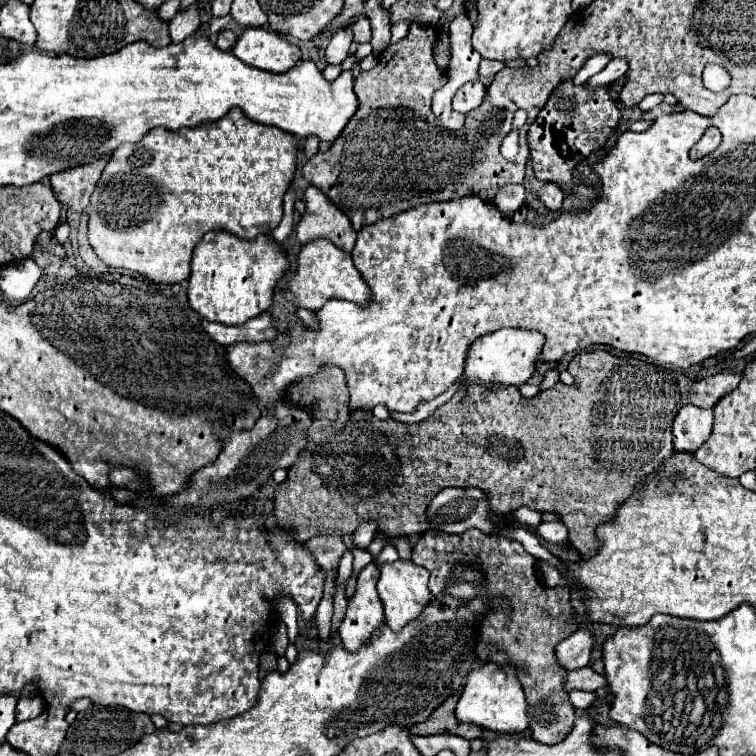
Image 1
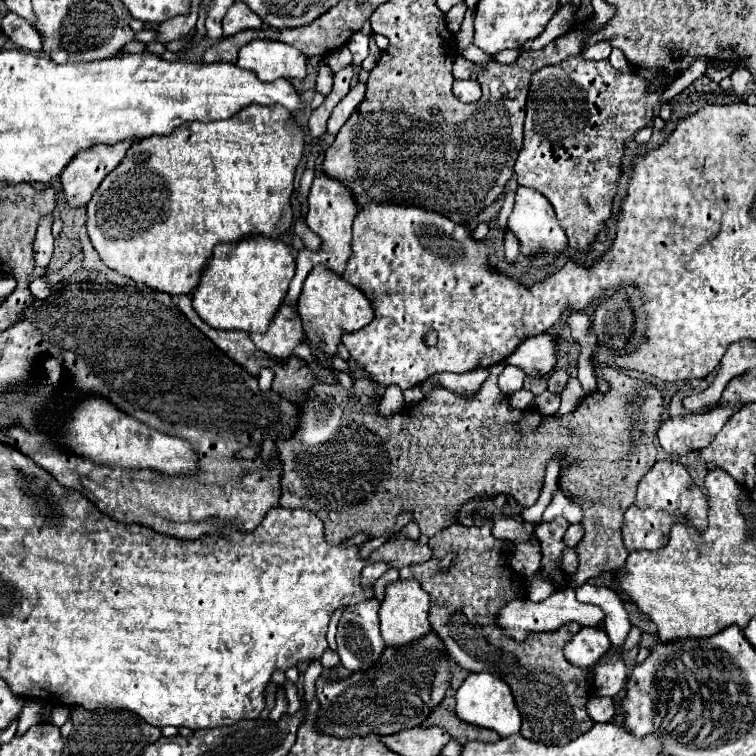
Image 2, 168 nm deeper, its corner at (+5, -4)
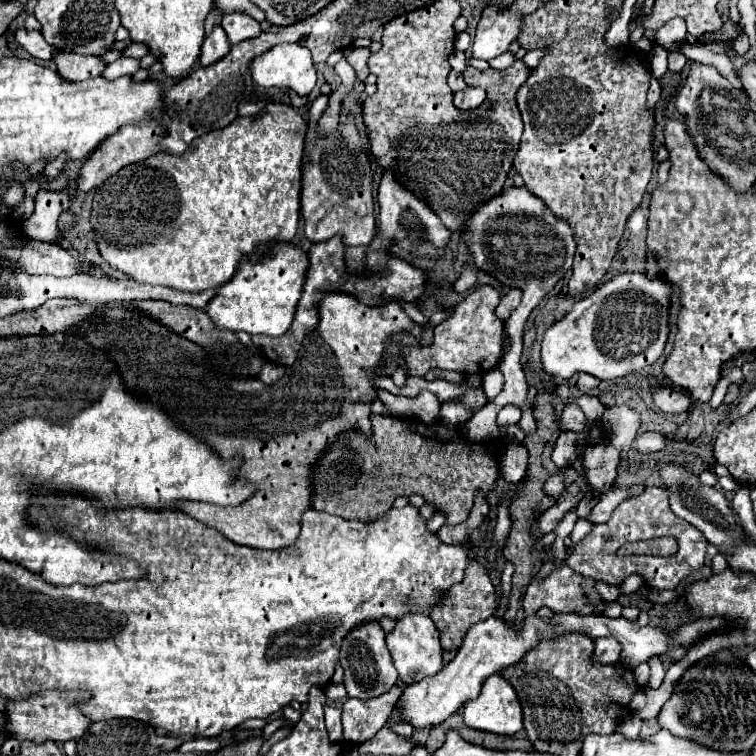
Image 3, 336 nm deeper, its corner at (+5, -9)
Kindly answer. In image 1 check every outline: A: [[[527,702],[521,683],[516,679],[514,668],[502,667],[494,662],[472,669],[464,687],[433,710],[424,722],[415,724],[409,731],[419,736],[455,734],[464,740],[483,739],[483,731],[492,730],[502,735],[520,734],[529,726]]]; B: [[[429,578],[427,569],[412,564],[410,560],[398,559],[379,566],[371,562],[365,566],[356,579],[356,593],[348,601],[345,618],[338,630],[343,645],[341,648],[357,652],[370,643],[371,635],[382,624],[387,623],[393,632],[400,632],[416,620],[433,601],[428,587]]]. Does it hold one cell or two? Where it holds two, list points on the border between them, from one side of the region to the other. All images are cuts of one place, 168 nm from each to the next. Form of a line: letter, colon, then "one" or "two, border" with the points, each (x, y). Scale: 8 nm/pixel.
A: two, border (459, 692), (454, 709), (455, 716), (463, 722), (474, 723), (483, 729)
B: two, border (378, 566), (379, 574), (376, 581), (376, 590), (383, 607), (385, 622)

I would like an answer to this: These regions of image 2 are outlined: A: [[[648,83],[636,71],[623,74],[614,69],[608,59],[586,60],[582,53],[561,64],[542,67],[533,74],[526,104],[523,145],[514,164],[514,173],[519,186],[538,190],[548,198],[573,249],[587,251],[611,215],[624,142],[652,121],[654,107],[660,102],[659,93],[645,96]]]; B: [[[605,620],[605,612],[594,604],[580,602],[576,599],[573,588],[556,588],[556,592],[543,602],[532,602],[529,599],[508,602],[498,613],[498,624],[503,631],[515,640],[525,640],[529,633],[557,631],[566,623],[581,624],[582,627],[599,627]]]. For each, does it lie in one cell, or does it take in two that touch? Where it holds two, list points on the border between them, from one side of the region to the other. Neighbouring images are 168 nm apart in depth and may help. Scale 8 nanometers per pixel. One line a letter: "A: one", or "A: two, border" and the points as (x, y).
A: one
B: one

